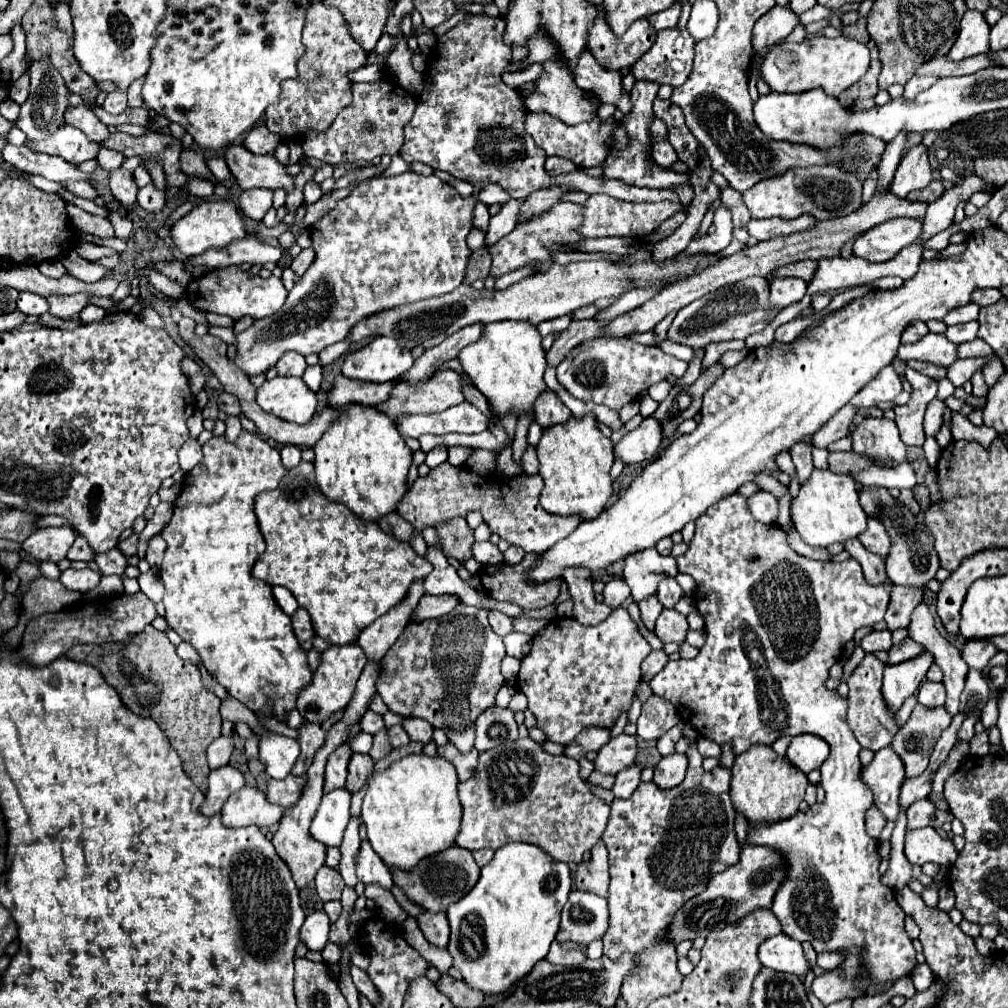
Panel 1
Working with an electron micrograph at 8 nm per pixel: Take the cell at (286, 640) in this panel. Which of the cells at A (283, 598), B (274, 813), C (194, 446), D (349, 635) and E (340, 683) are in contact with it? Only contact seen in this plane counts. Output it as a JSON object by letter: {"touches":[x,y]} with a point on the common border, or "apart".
{"A":{"touches":[278,603]},"B":"apart","C":{"touches":[199,462]},"D":{"touches":[261,532]},"E":{"touches":[301,690]}}

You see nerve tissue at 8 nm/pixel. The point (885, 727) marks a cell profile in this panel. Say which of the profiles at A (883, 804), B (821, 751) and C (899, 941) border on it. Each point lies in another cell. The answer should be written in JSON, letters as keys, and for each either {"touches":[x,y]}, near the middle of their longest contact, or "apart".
{"A":{"touches":[882,748]},"B":"apart","C":{"touches":[849,726]}}

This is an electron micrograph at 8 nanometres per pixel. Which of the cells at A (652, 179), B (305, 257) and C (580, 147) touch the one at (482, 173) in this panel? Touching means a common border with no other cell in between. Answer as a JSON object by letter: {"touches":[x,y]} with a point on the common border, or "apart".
{"A":{"touches":[633,184]},"B":"apart","C":{"touches":[531,136]}}

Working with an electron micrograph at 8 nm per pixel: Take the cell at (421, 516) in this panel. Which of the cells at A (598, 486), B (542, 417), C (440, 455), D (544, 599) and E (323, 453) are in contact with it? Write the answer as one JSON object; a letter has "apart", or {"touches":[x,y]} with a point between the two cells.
{"A":{"touches":[552,512]},"B":"apart","C":{"touches":[438,465]},"D":{"touches":[533,552]},"E":{"touches":[401,498]}}

